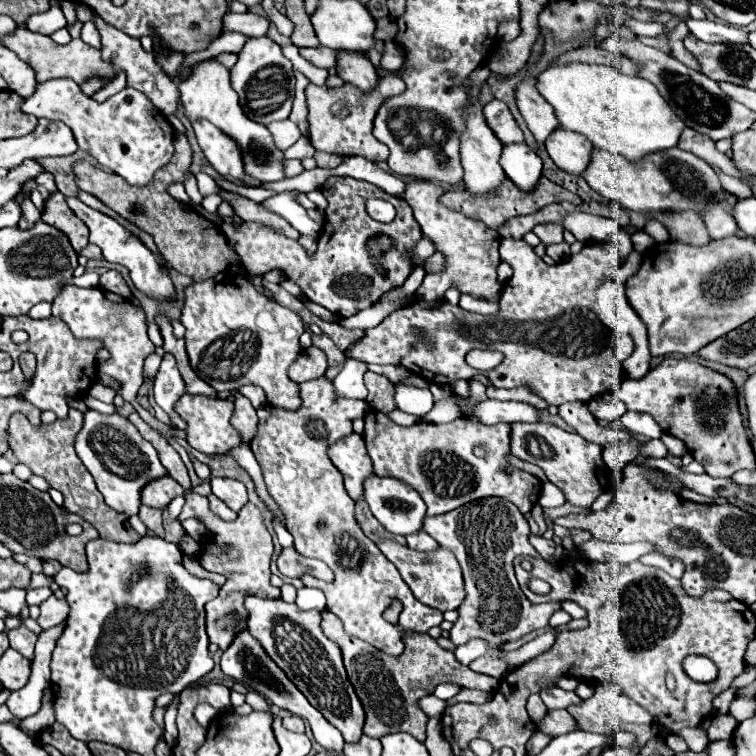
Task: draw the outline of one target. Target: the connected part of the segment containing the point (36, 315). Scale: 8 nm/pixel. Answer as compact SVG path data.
M40 302L33 306L27 315L33 319L45 319L52 315L51 308L51 303Z

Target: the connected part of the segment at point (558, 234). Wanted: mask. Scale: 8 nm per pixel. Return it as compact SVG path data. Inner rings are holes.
M539 224L533 228L533 232L541 238L541 242L545 246L563 242L563 226L561 224Z

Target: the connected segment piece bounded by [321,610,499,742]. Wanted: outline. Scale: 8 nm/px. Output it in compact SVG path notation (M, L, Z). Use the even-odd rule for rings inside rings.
M323 612L321 622L323 632L335 640L343 652L343 662L349 674L349 682L355 688L355 694L361 700L361 706L365 710L365 726L363 734L381 738L387 732L409 732L419 742L425 742L425 712L419 708L419 700L423 696L433 694L435 686L441 682L455 682L461 688L477 688L483 692L493 692L499 688L499 680L493 676L477 674L469 670L469 666L463 666L457 662L455 654L449 650L443 650L431 636L427 634L409 634L405 638L405 650L399 656L383 654L381 650L373 648L371 644L357 640L355 636L347 636L343 630L341 620L331 614Z

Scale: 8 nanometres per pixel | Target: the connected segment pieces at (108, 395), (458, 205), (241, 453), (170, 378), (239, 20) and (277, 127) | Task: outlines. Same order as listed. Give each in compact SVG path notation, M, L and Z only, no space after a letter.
M93 384L89 394L101 402L107 402L107 404L113 404L113 398L115 398L115 392L103 384Z
M541 176L541 180L539 180L537 188L531 190L531 192L519 190L509 178L505 178L505 180L501 182L501 186L495 190L495 194L491 194L491 196L471 196L471 194L465 192L465 190L449 190L447 194L443 194L443 204L447 204L449 208L455 208L455 210L459 210L459 212L463 212L463 214L469 216L469 218L479 218L481 222L485 222L485 224L487 224L489 228L493 228L493 230L497 230L503 222L507 222L507 220L513 218L513 216L533 214L533 212L541 210L541 208L547 206L547 204L563 202L563 200L571 202L571 204L581 204L581 198L579 198L577 194L567 192L565 188L561 188L559 184L555 184L555 182L551 182L551 180L543 178L543 176Z
M241 444L239 448L233 448L231 452L229 452L245 470L247 470L247 474L251 476L257 494L259 498L263 498L265 500L265 504L267 504L267 508L281 520L281 524L285 526L285 516L283 516L283 512L279 510L279 506L275 504L275 500L269 496L266 485L263 481L263 475L261 472L261 468L259 468L259 464L257 464L257 460L255 460L255 456L253 456L253 452L251 452L251 448L249 446L245 446L245 444Z
M171 354L163 356L161 368L153 378L153 398L155 402L169 414L173 424L181 430L185 430L185 422L175 414L173 404L185 394L185 382L177 370L175 358Z
M227 12L223 18L221 18L221 32L241 32L245 36L265 36L269 28L269 20L263 18L263 16L257 16L257 14L251 14L251 12L245 12L245 14L233 14L233 12Z
M291 120L275 122L275 124L269 124L267 128L275 140L275 146L279 146L279 150L287 150L289 146L293 146L293 140L299 140L303 136L297 124L293 124Z

